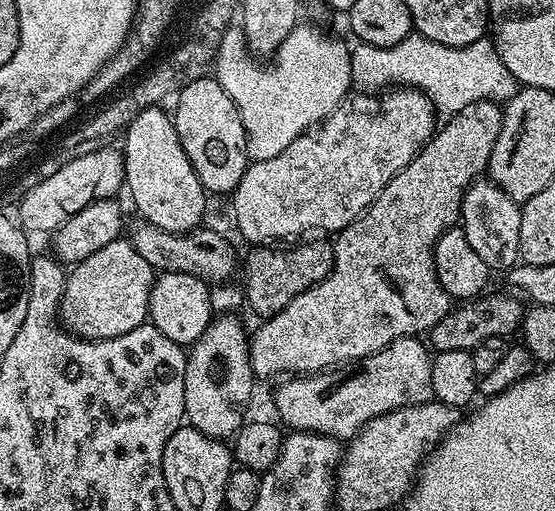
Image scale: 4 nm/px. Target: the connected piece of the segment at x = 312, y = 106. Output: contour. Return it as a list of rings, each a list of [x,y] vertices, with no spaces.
[[[299,23],[273,54],[273,62],[261,65],[248,52],[240,28],[228,27],[213,64],[213,76],[239,111],[246,134],[246,156],[252,162],[279,155],[299,135],[316,128],[342,106],[353,87],[350,55],[348,44],[317,27]]]

